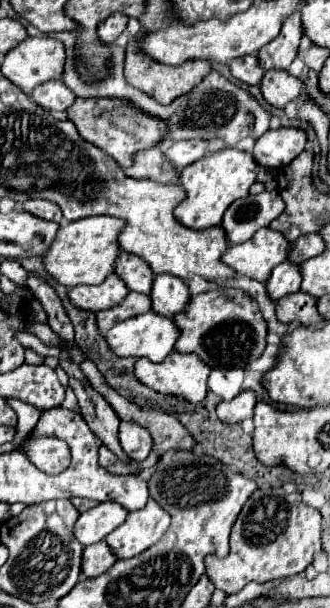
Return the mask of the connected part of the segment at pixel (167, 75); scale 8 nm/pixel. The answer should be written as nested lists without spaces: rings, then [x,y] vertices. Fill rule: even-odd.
[[[130,41],[126,45],[126,63],[124,63],[126,81],[132,87],[150,95],[152,99],[156,99],[160,105],[168,105],[174,99],[190,93],[198,83],[202,83],[202,79],[208,73],[210,73],[210,63],[206,61],[190,61],[190,63],[182,63],[182,67],[162,67],[162,63],[150,63],[146,55],[134,55],[134,51],[130,51]]]

